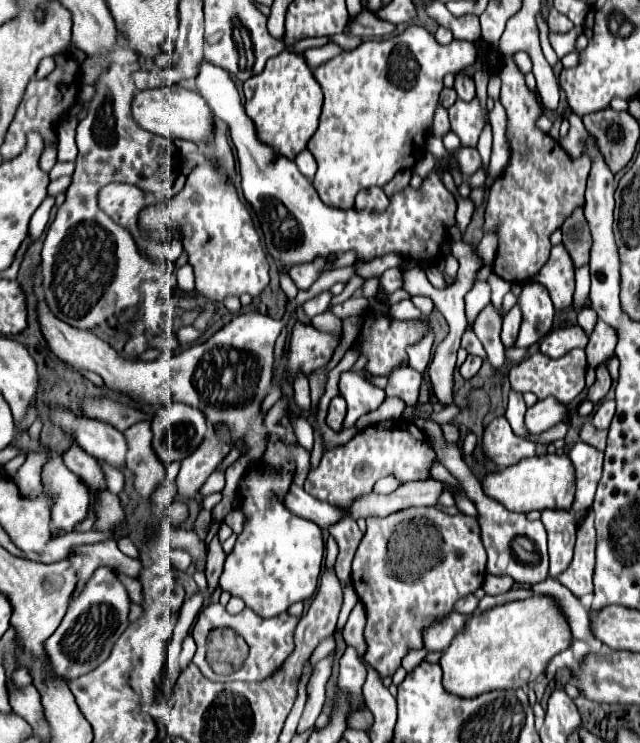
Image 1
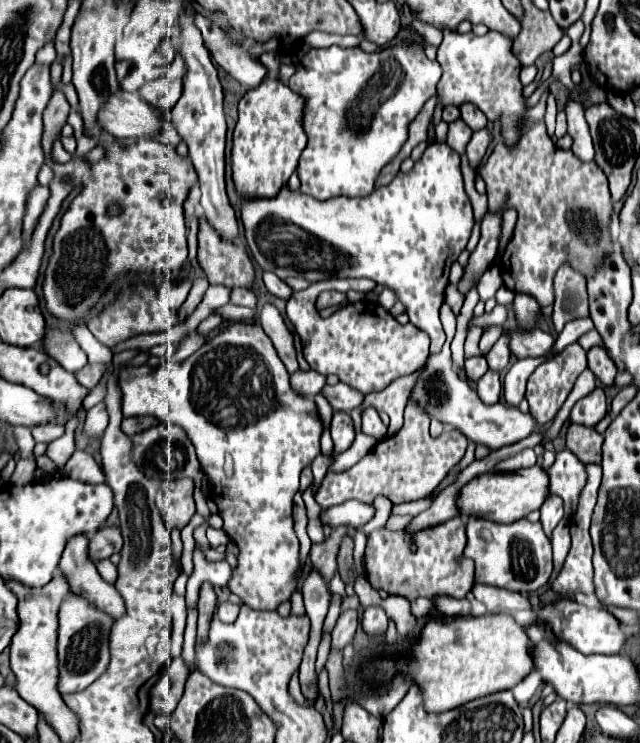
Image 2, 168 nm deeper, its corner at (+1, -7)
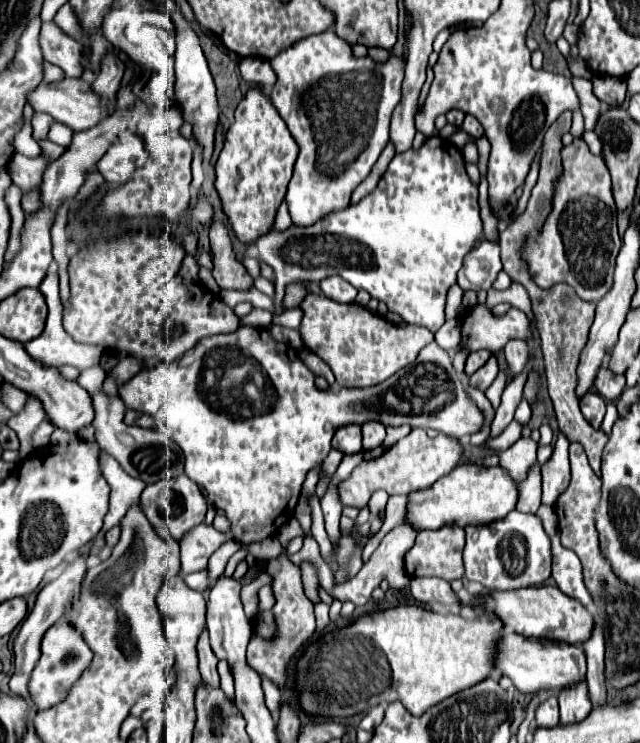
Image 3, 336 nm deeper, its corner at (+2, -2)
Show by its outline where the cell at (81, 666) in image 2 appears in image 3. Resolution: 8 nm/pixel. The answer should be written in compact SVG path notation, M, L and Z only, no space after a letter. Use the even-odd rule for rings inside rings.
M59 621L53 627L49 627L41 641L41 659L35 665L35 671L31 673L31 683L29 683L31 701L35 703L35 709L45 711L47 707L61 703L67 697L71 683L79 679L79 675L87 669L91 659L93 659L91 649L71 625L67 625L65 621L63 623Z

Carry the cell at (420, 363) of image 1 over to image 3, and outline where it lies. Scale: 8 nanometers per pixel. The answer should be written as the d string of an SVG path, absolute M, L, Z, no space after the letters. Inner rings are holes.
M413 429L405 439L387 449L379 459L363 461L347 481L339 485L341 503L349 507L365 507L373 491L385 489L389 495L407 495L411 491L431 487L439 477L447 475L453 467L459 465L461 459L461 443L447 435L437 435L435 439L427 437L423 429Z

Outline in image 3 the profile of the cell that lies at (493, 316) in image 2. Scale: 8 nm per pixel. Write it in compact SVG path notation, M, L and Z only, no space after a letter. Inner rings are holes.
M457 318L446 321L436 332L435 341L445 350L454 350L461 341L460 323Z

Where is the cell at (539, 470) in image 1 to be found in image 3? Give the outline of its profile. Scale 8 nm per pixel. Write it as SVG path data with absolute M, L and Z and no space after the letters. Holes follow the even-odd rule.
M459 465L443 479L435 481L429 489L413 491L407 495L407 515L405 523L421 529L439 529L445 525L483 525L505 517L515 509L517 487L515 481L503 467L485 467L485 465Z

